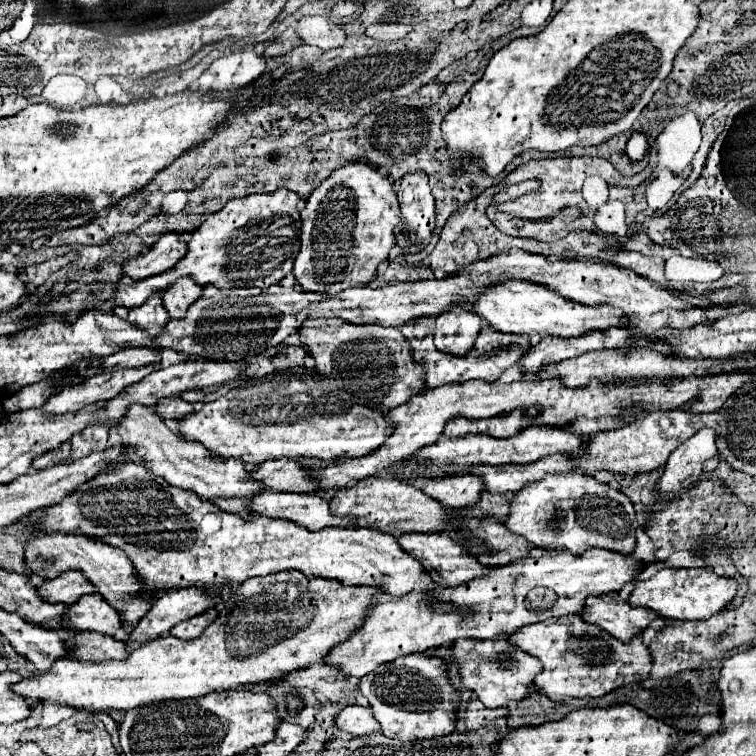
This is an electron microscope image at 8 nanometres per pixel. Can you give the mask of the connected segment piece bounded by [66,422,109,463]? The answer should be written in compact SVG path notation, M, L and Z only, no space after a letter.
M99 422L99 424L93 424L93 426L81 430L81 434L75 434L71 438L73 448L71 448L70 457L66 463L89 456L95 450L105 450L107 436L109 436L109 422Z

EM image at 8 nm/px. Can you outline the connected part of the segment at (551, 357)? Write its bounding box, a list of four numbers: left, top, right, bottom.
[517,332,605,376]

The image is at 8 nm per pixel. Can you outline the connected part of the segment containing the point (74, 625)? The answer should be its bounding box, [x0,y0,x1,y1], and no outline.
[61,594,121,636]

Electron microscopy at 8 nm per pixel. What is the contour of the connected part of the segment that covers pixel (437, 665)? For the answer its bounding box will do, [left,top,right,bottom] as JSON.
[359,654,459,742]

